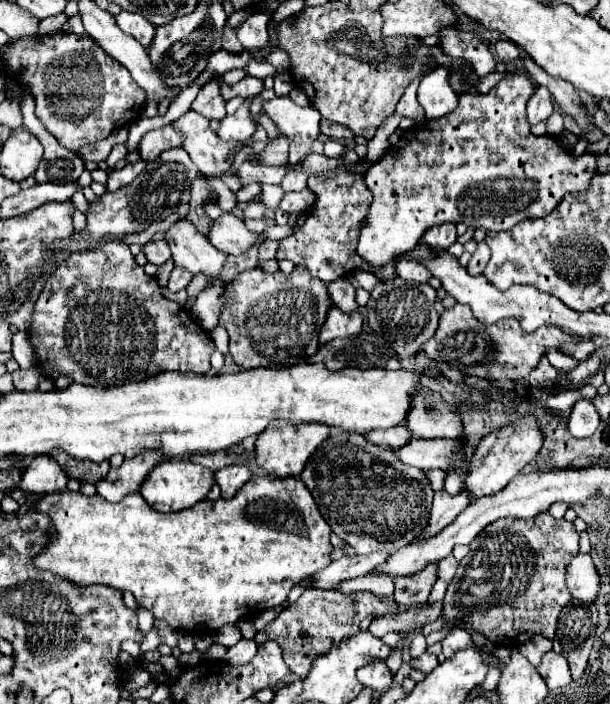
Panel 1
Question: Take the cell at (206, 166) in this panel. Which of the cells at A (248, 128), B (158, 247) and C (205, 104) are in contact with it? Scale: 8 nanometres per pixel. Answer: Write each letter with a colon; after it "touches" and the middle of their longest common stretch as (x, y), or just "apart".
A: touches (229, 140)
B: apart
C: touches (200, 114)

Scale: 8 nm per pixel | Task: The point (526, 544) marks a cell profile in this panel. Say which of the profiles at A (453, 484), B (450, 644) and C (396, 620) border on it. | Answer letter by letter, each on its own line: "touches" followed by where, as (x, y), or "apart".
A: apart
B: touches (464, 629)
C: touches (442, 608)

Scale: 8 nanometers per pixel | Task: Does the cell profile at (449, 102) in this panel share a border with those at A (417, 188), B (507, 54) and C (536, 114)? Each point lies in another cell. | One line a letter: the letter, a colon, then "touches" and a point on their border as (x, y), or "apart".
A: touches (445, 114)
B: apart
C: apart

